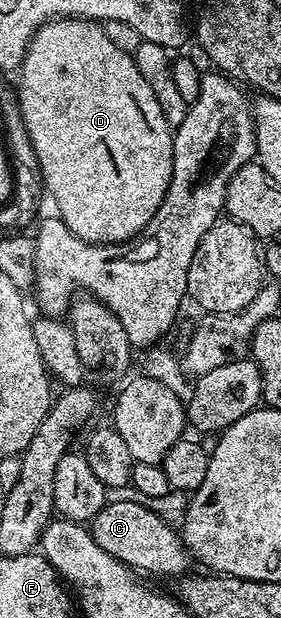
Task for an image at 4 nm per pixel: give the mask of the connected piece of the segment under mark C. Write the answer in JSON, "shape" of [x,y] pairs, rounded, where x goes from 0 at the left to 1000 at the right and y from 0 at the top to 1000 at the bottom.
{"shape":[[[391,809],[370,817],[363,828],[349,828],[349,835],[335,835],[320,846],[335,880],[349,880],[349,887],[391,893],[391,900],[406,900],[406,906],[420,906],[473,924],[516,922],[527,929],[587,929],[601,939],[665,930],[676,922],[669,917],[676,898],[630,853],[623,858],[591,840],[566,838],[527,820],[537,817],[498,809],[480,811]]]}

